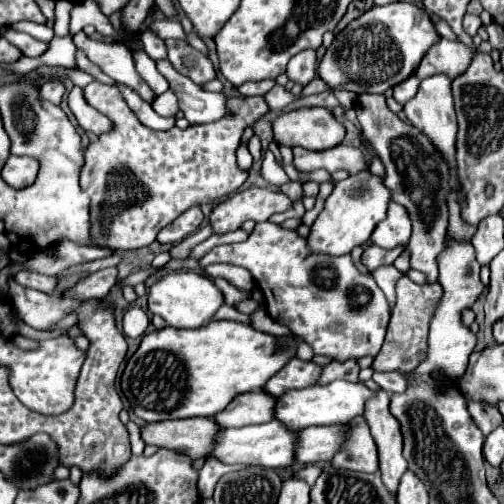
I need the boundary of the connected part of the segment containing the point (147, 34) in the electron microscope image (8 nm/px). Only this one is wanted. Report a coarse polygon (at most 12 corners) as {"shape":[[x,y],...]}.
{"shape":[[149,29],[141,33],[141,43],[151,59],[165,59],[167,47]]}

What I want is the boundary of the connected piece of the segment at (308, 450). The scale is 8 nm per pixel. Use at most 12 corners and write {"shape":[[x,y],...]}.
{"shape":[[339,425],[297,431],[297,463],[329,461],[341,447]]}

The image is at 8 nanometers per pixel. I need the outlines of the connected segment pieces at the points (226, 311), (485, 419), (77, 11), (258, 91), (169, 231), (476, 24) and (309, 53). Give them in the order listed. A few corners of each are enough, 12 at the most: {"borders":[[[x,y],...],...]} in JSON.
{"borders":[[[223,304],[215,313],[215,320],[234,320],[251,324],[250,317]],[[469,401],[469,415],[489,435],[503,423],[495,405]],[[95,1],[77,3],[71,11],[71,33],[85,25],[105,37],[126,39],[99,11]],[[275,81],[243,83],[237,91],[249,95],[265,95]],[[201,207],[187,209],[157,235],[159,243],[179,243],[203,223]],[[465,15],[463,29],[473,37],[481,27],[479,15]],[[313,49],[291,57],[287,77],[307,85],[315,77],[317,55]]]}

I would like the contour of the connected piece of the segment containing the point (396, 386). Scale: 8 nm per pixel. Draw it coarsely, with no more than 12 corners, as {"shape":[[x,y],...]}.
{"shape":[[375,371],[373,381],[389,393],[403,393],[409,385],[401,371]]}

